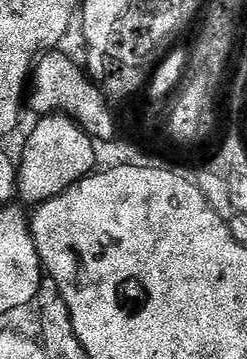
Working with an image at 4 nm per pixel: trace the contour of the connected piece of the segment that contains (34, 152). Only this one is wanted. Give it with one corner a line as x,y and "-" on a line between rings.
43,116
29,132
17,164
17,192
34,205
63,194
98,167
95,141
70,116

